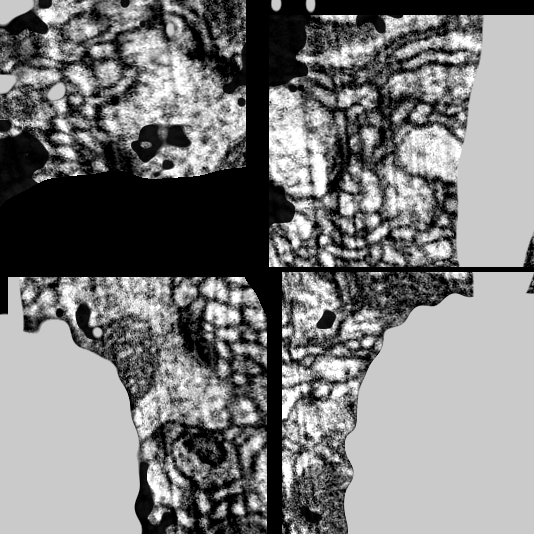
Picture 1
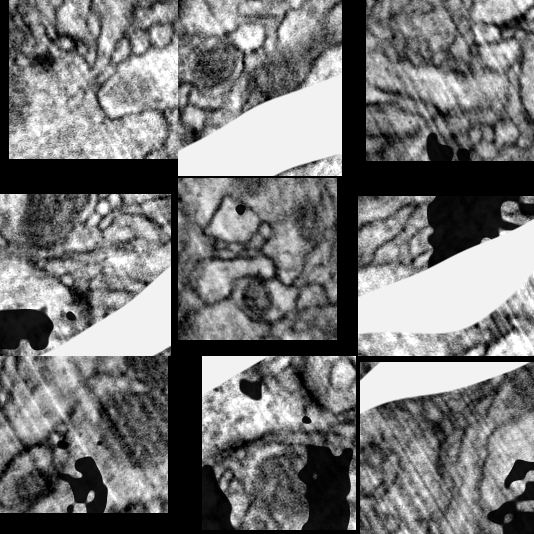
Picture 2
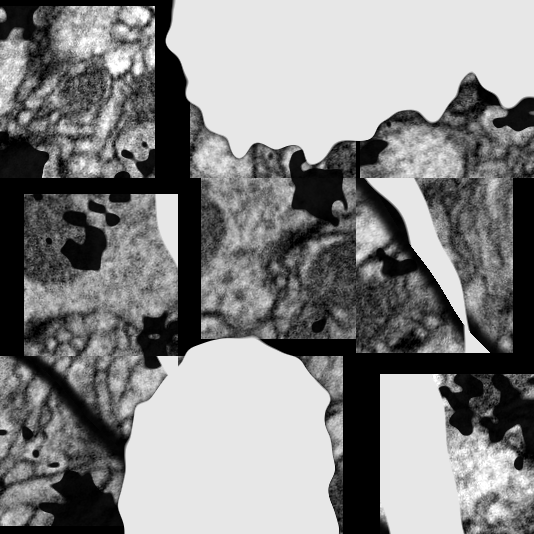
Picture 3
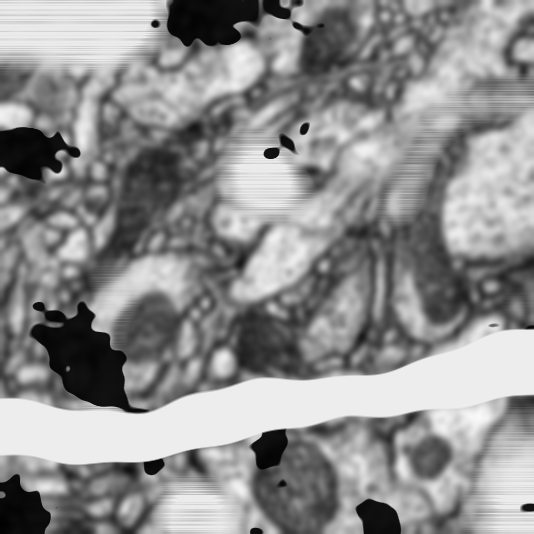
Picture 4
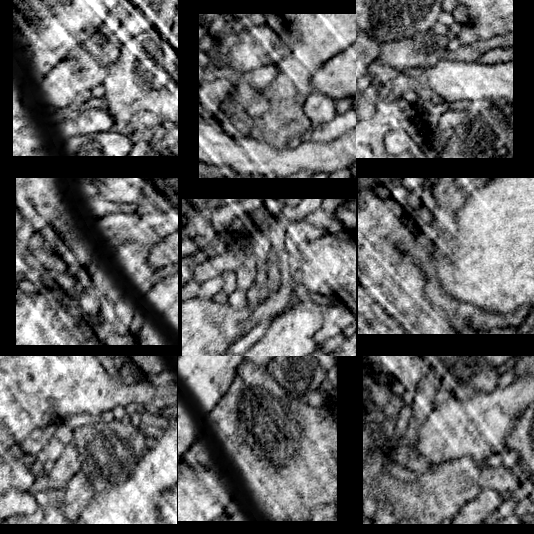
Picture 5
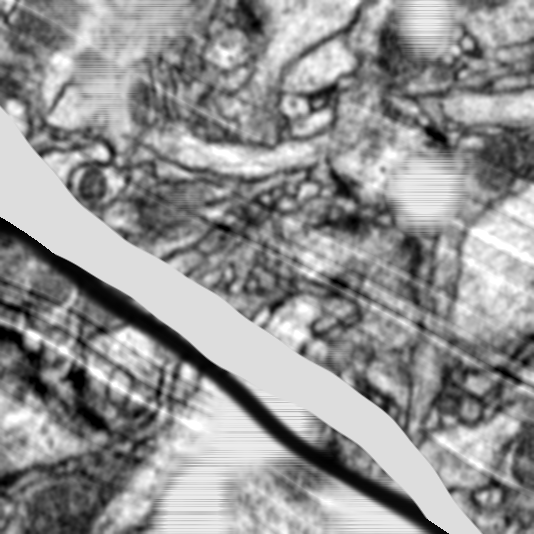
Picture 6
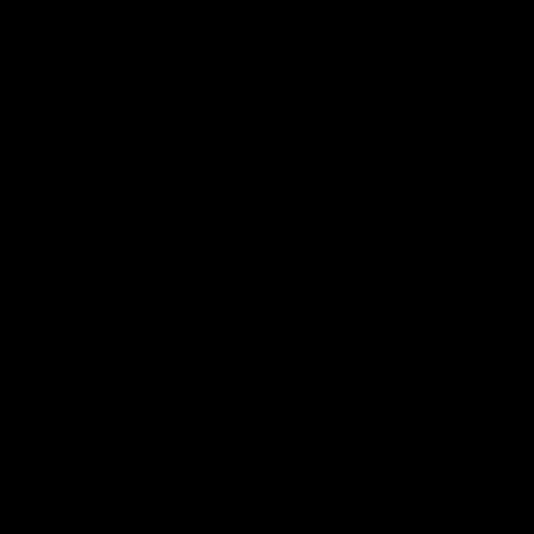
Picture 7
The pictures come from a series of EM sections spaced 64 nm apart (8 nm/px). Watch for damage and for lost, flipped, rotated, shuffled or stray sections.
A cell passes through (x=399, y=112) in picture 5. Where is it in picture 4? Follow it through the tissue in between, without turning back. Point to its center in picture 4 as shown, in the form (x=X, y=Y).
(x=330, y=122)

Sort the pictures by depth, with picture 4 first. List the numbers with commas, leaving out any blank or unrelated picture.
4, 1, 3, 2, 6, 5

